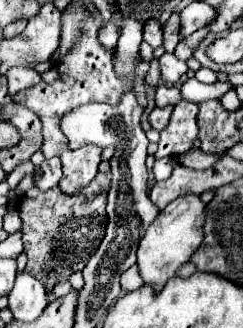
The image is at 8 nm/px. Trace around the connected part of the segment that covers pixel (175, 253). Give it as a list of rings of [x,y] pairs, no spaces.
[[[184,195],[172,201],[164,211],[160,211],[158,219],[148,227],[138,245],[138,267],[144,283],[152,285],[154,291],[160,291],[168,279],[176,277],[178,269],[188,263],[194,251],[200,247],[204,239],[204,209],[206,205],[198,195]]]

